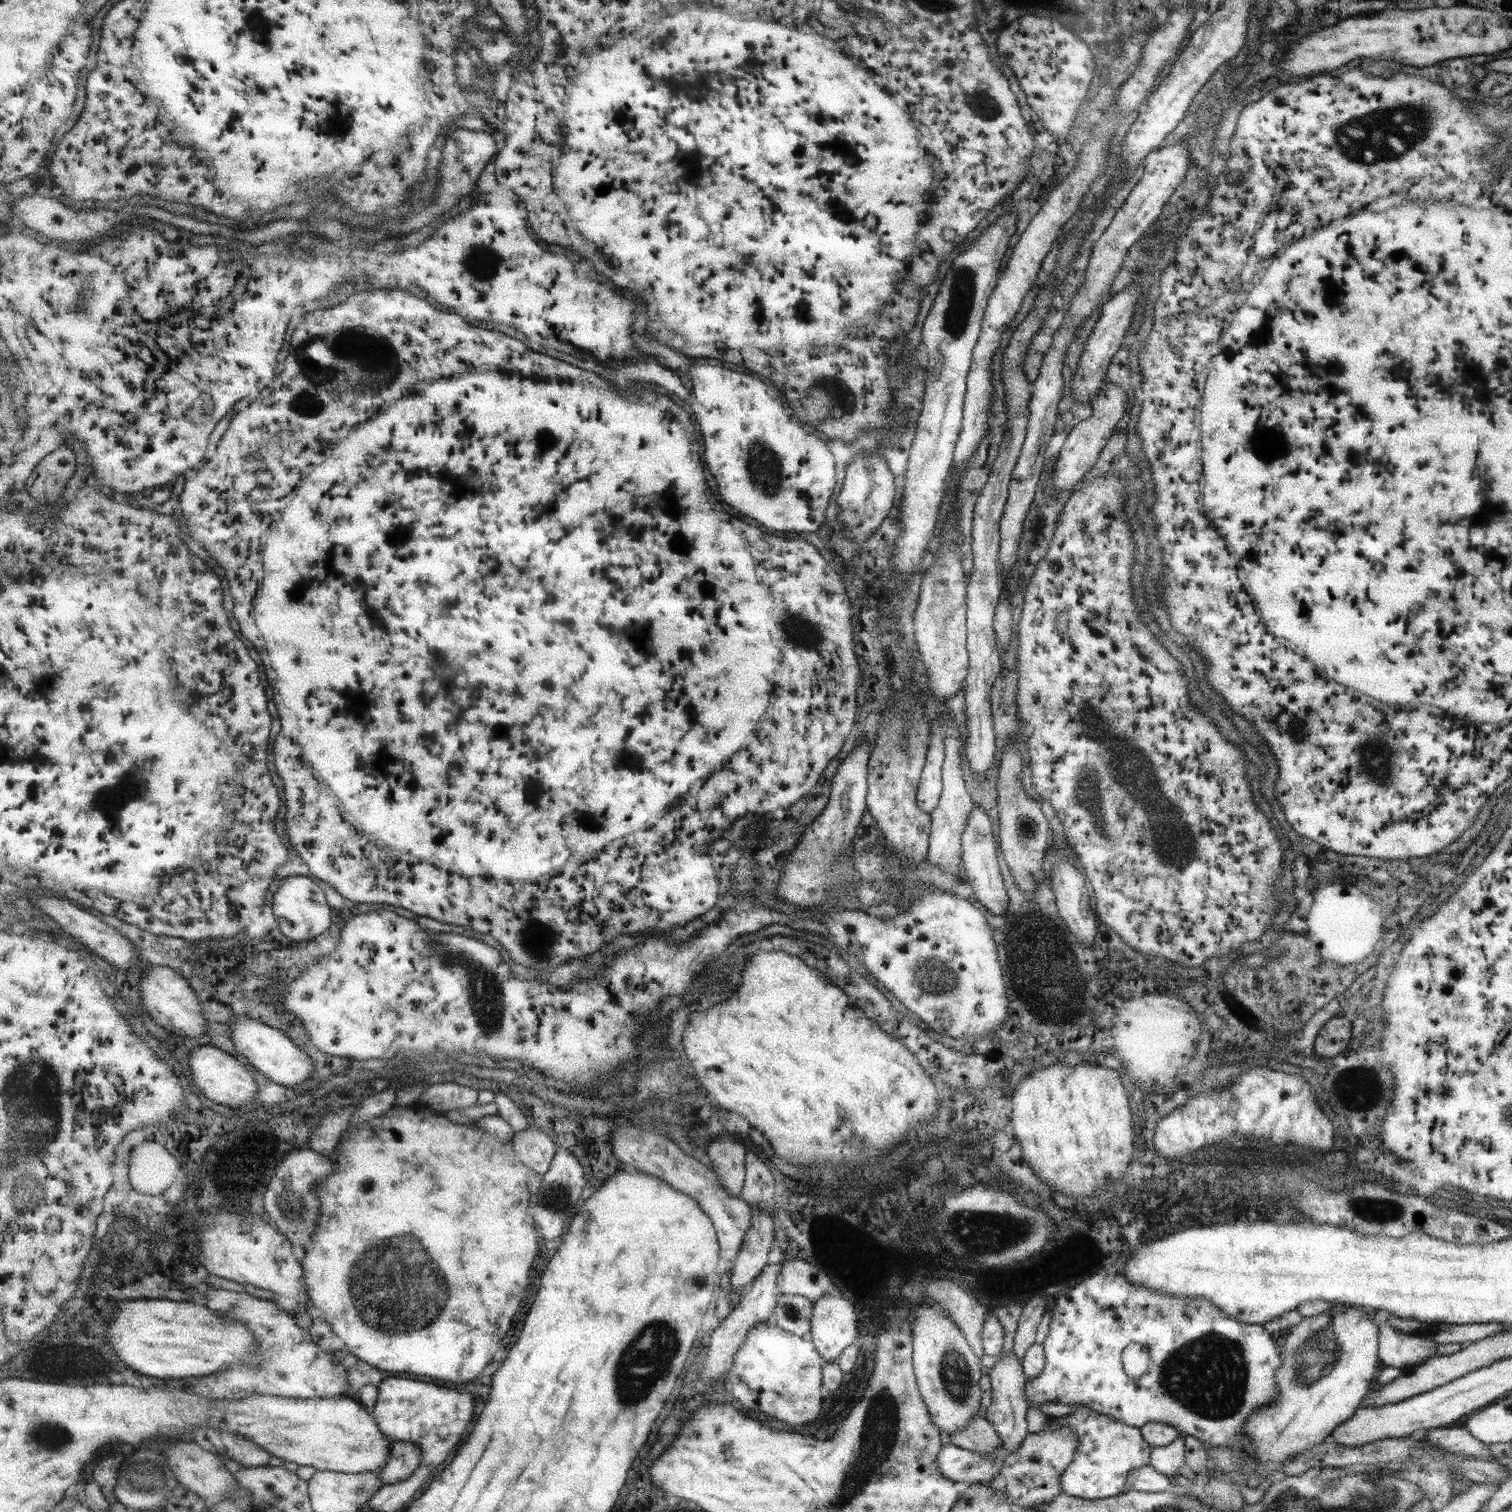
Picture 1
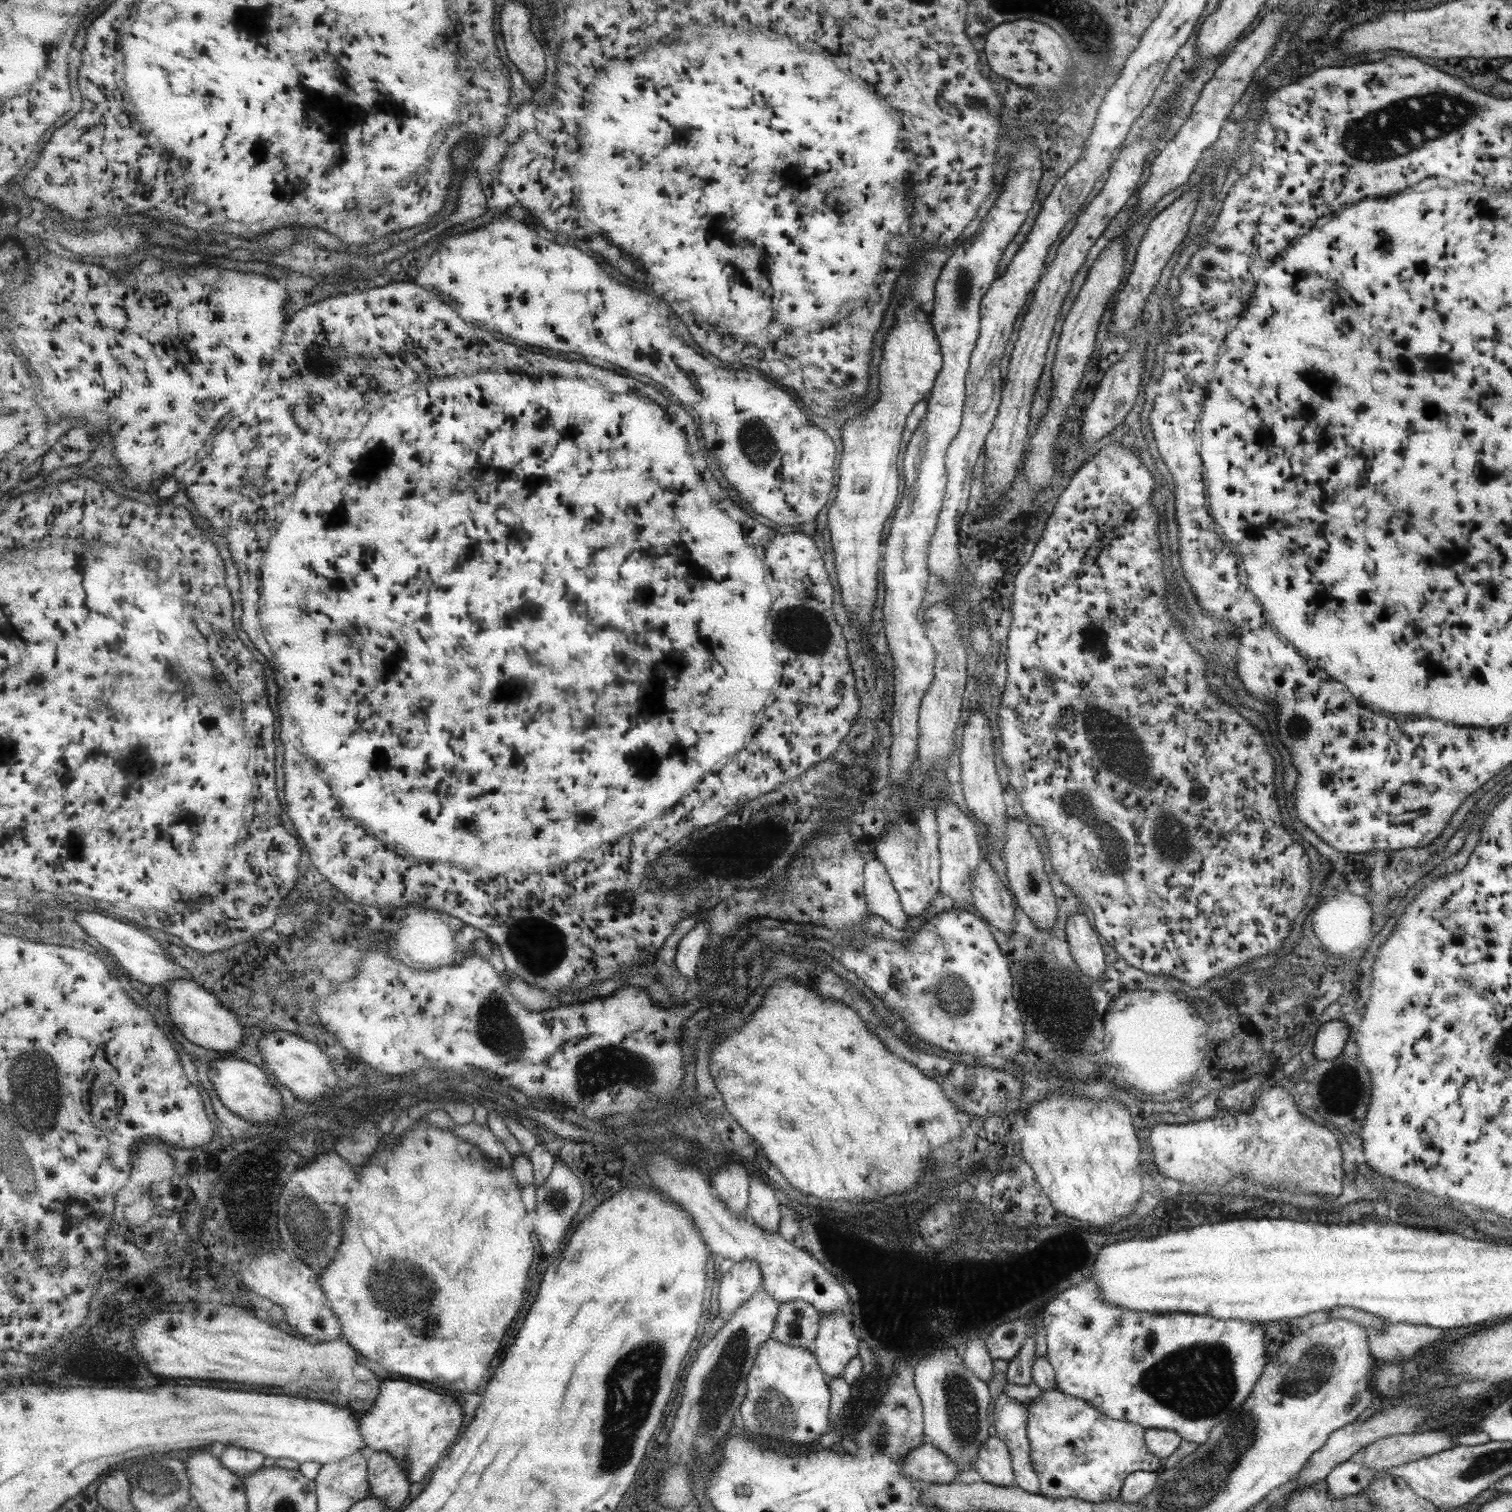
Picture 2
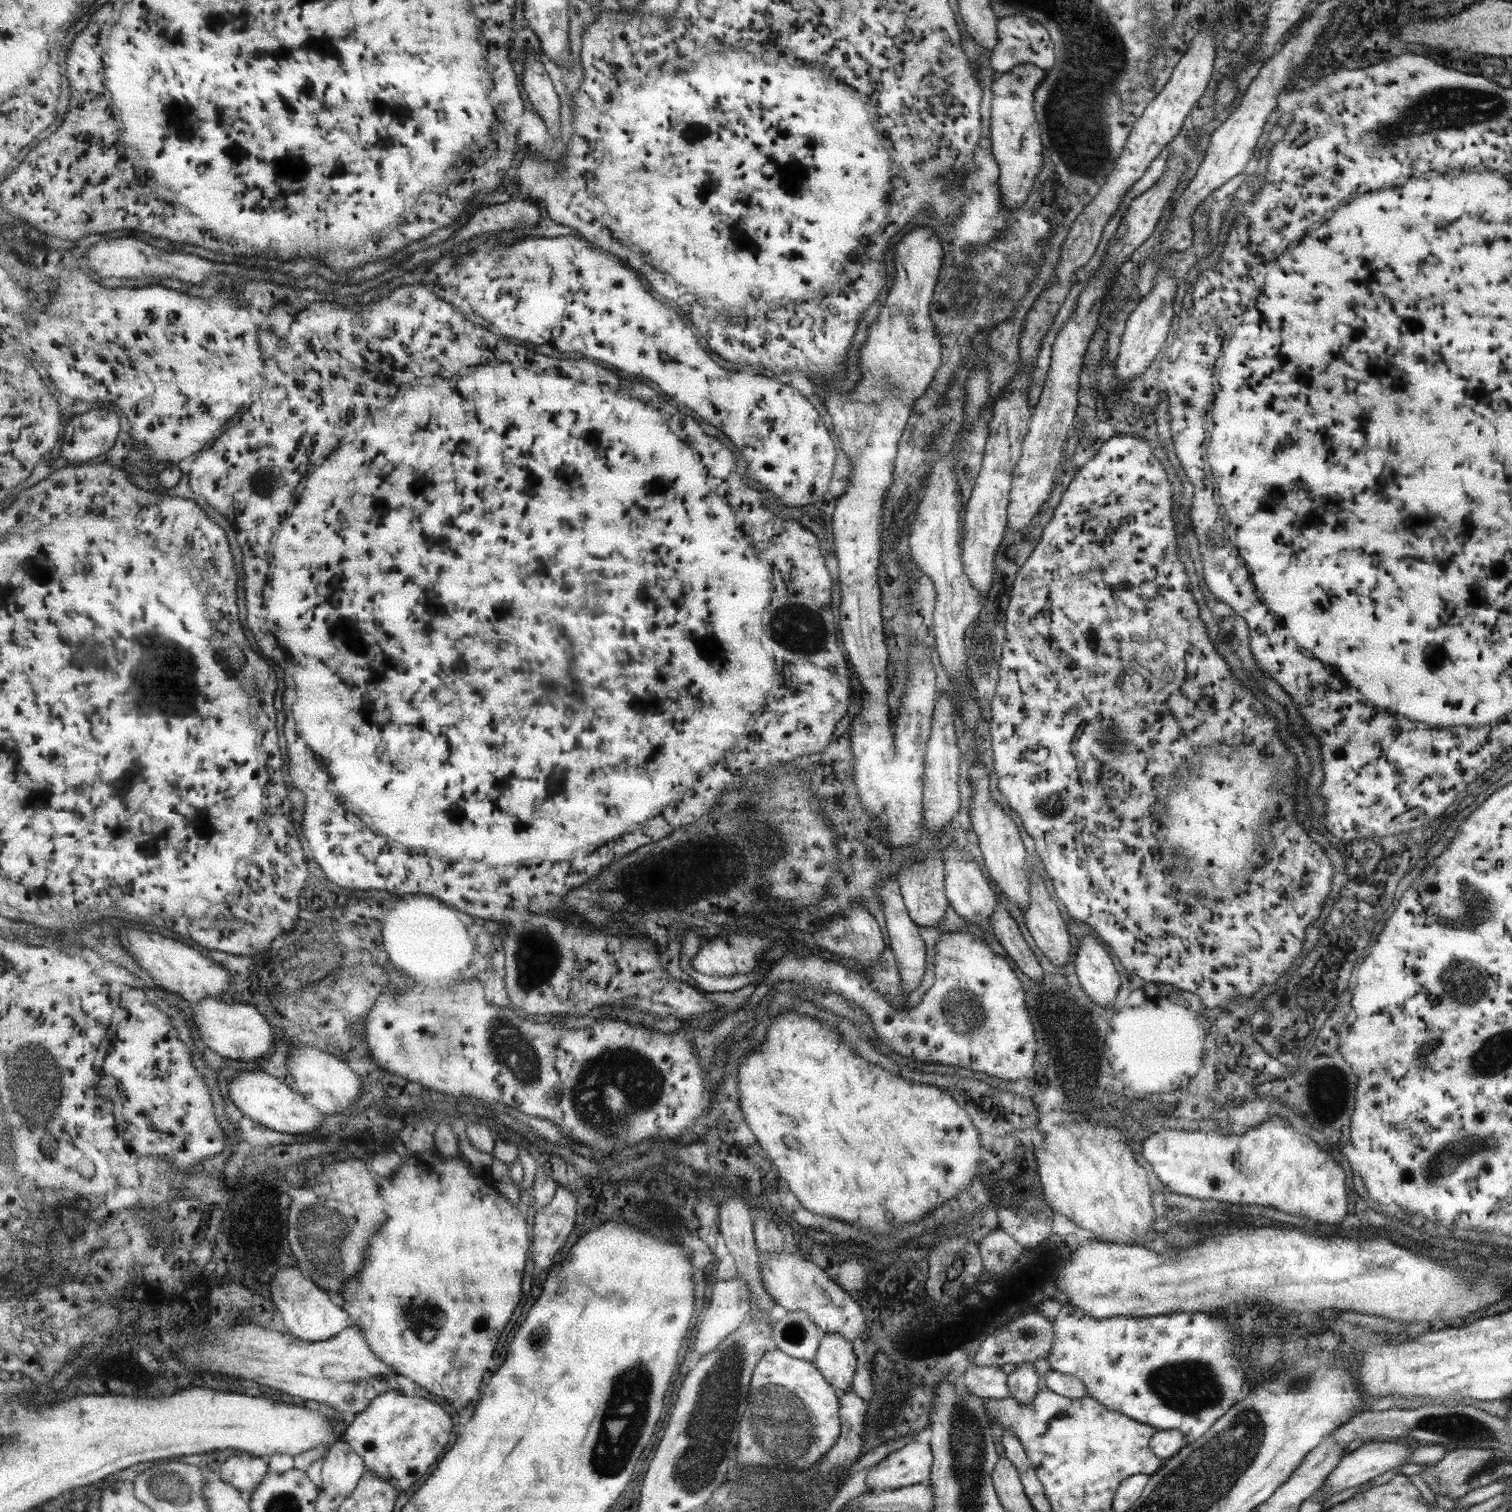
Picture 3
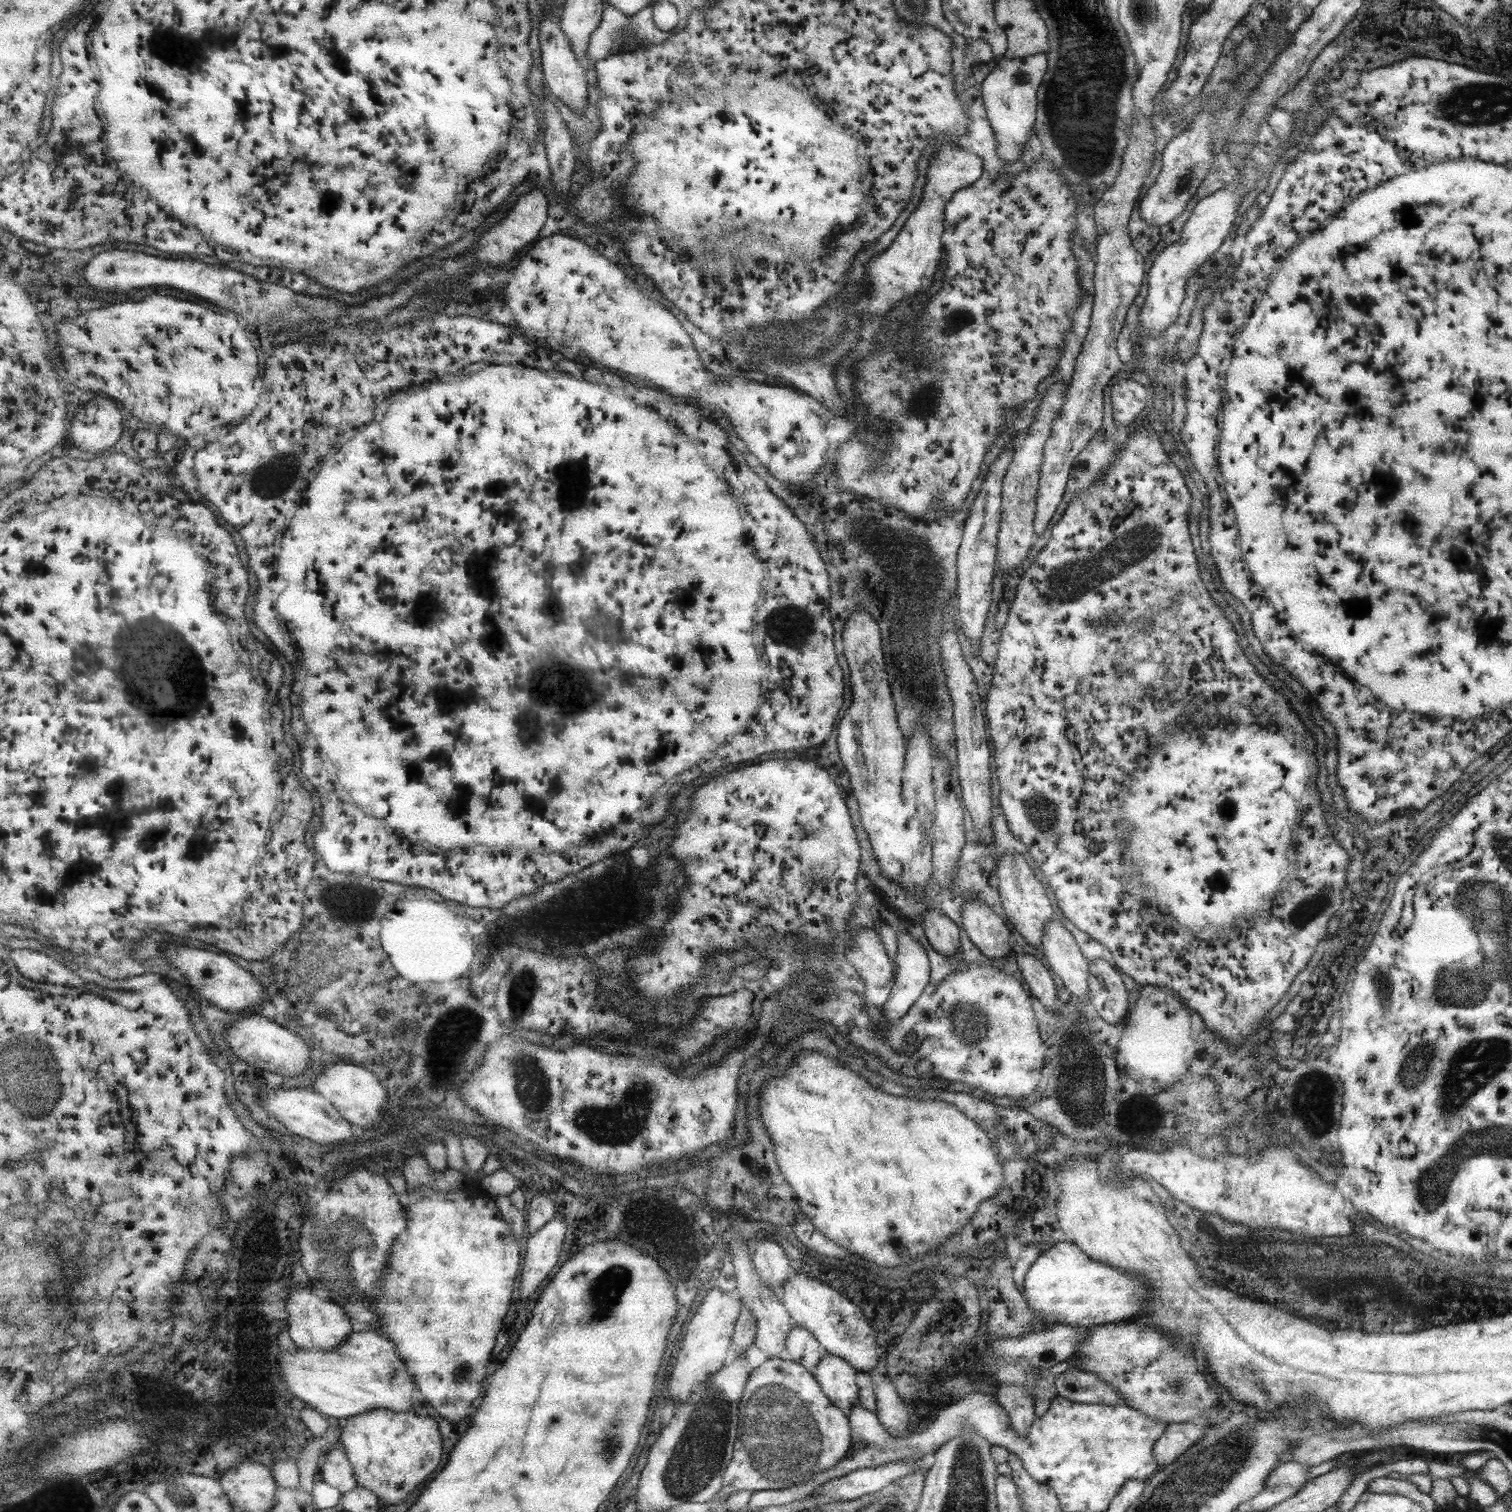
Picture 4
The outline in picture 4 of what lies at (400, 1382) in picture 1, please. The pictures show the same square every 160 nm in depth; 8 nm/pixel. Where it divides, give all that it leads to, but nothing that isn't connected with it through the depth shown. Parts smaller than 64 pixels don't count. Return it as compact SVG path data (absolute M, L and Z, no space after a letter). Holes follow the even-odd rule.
M389 1409L370 1410L366 1413L358 1414L357 1416L346 1419L346 1425L341 1428L341 1430L342 1445L351 1459L358 1483L361 1486L367 1487L369 1490L374 1490L375 1494L378 1494L379 1498L382 1498L383 1503L387 1504L389 1508L399 1506L401 1502L407 1498L407 1494L411 1494L423 1480L433 1480L433 1478L429 1478L429 1476L431 1476L431 1472L435 1472L435 1470L439 1468L441 1458L443 1458L443 1436L441 1436L441 1428L439 1428L437 1420L429 1415L421 1416L421 1414L418 1414L416 1411L394 1411Z

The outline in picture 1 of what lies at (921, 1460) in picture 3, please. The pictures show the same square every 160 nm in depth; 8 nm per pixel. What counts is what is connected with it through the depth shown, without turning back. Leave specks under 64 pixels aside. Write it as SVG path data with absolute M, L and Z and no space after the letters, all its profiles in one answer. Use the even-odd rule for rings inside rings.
M1003 1445L999 1446L988 1457L982 1457L959 1449L957 1446L943 1446L936 1458L936 1467L940 1473L955 1482L966 1484L995 1482L995 1476L1000 1471L1001 1465L1007 1456Z

